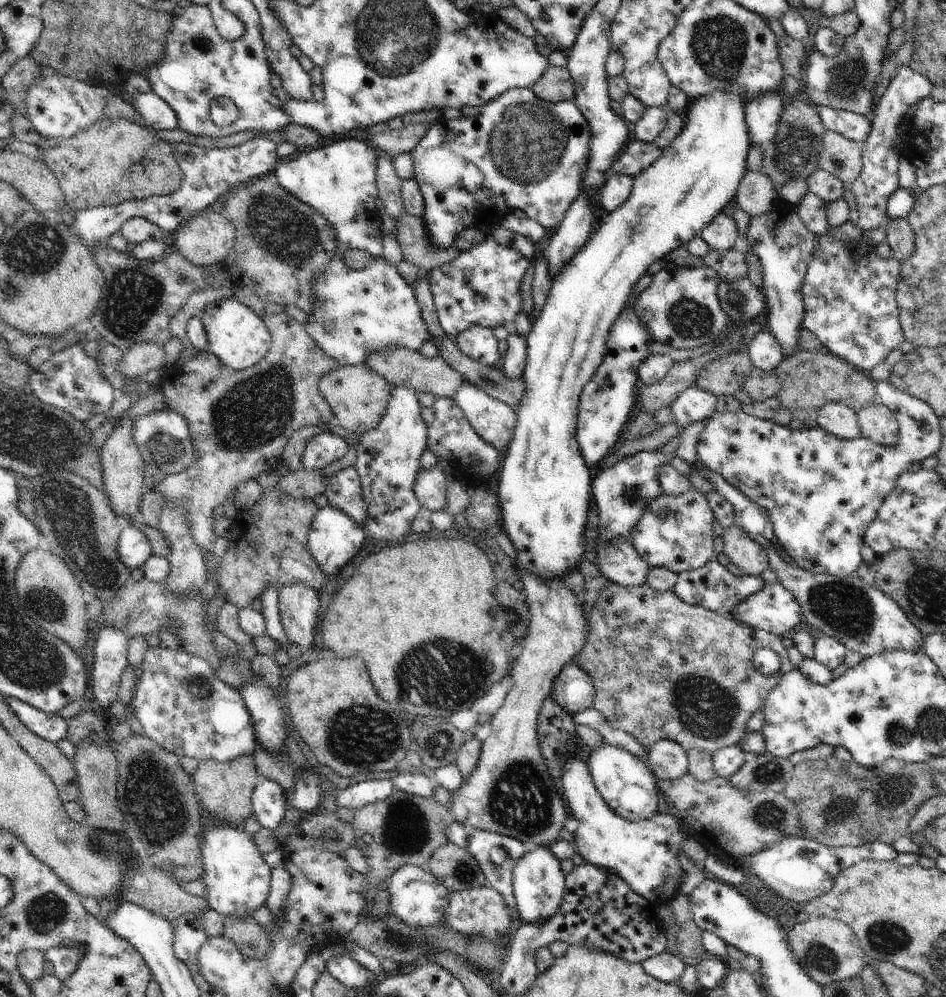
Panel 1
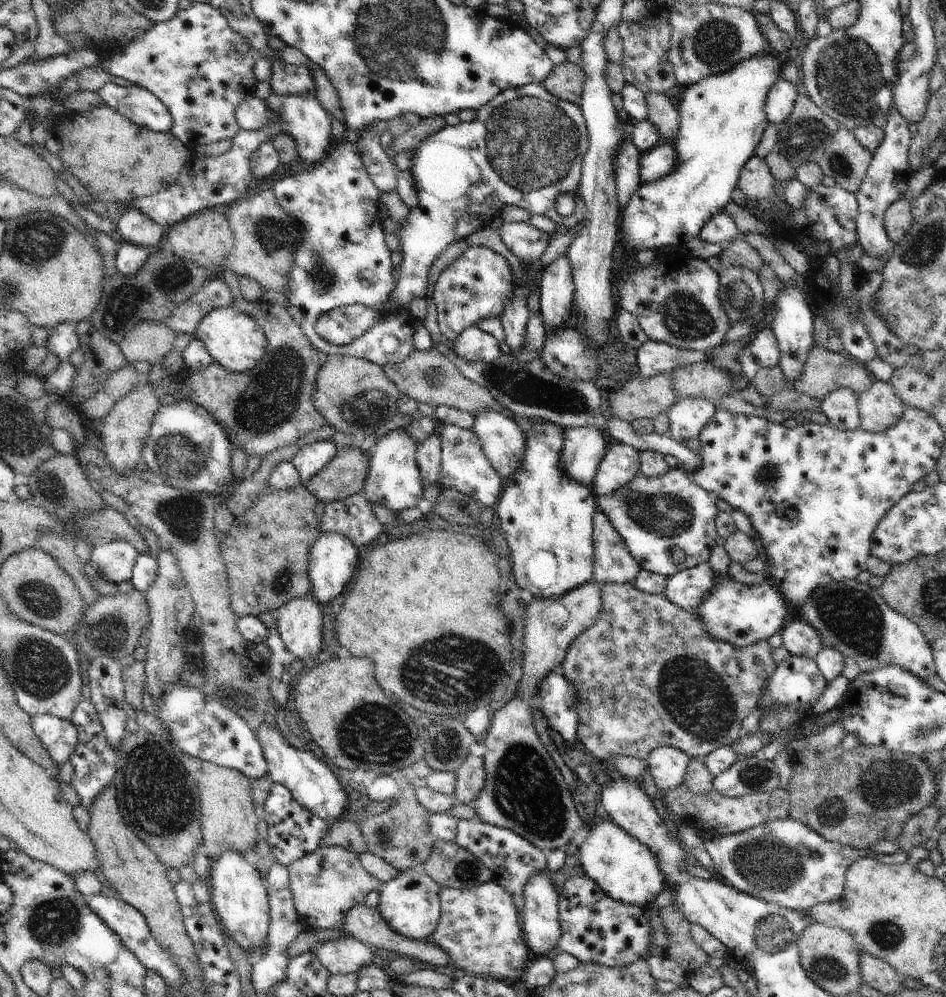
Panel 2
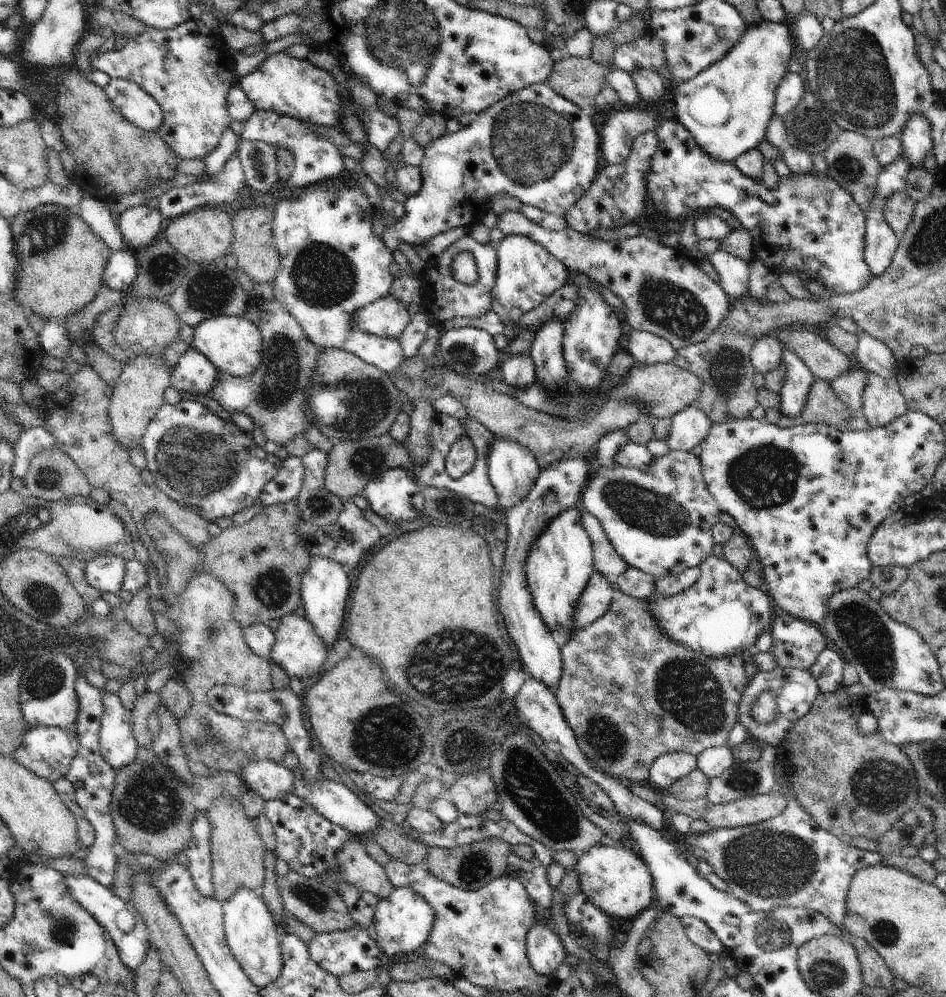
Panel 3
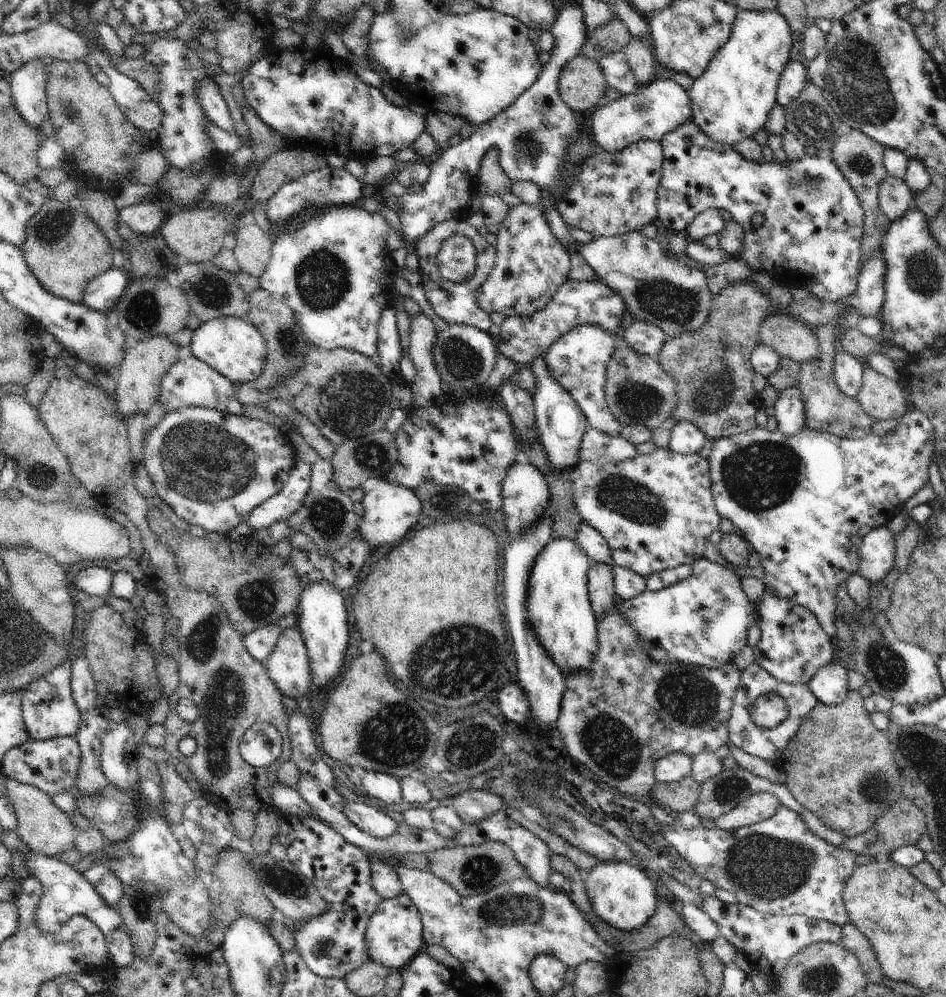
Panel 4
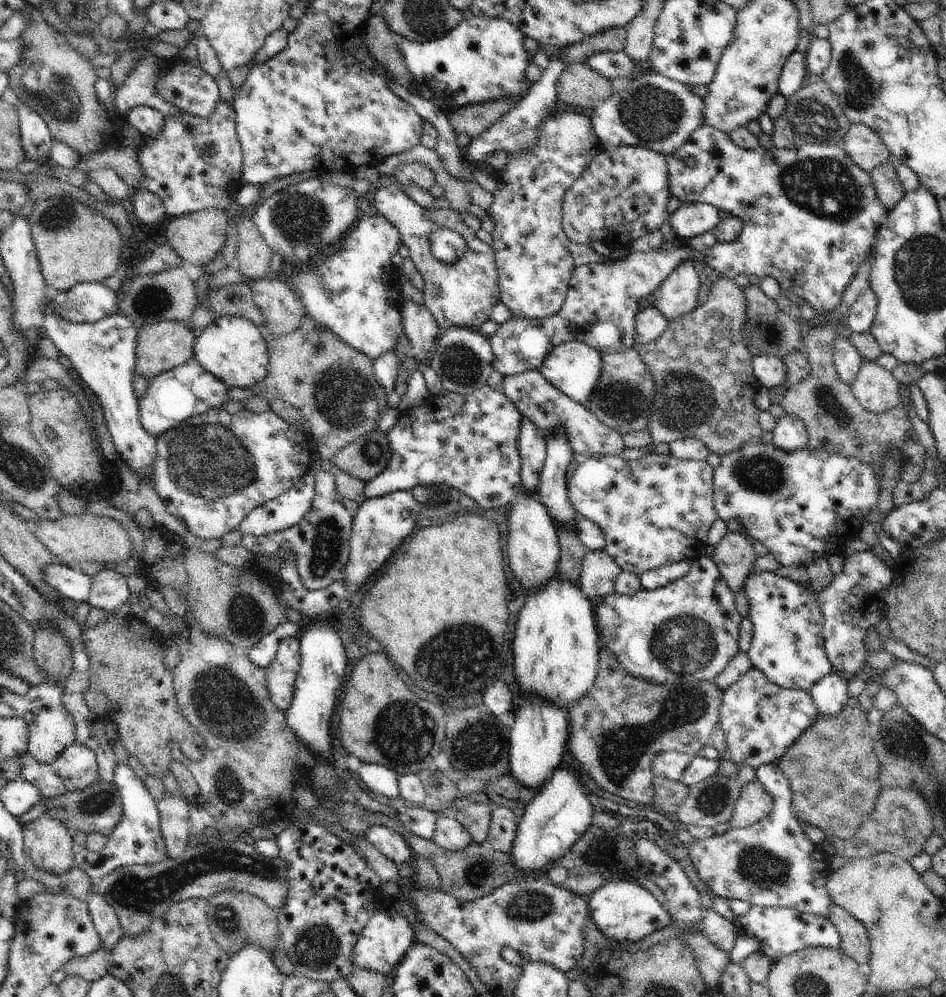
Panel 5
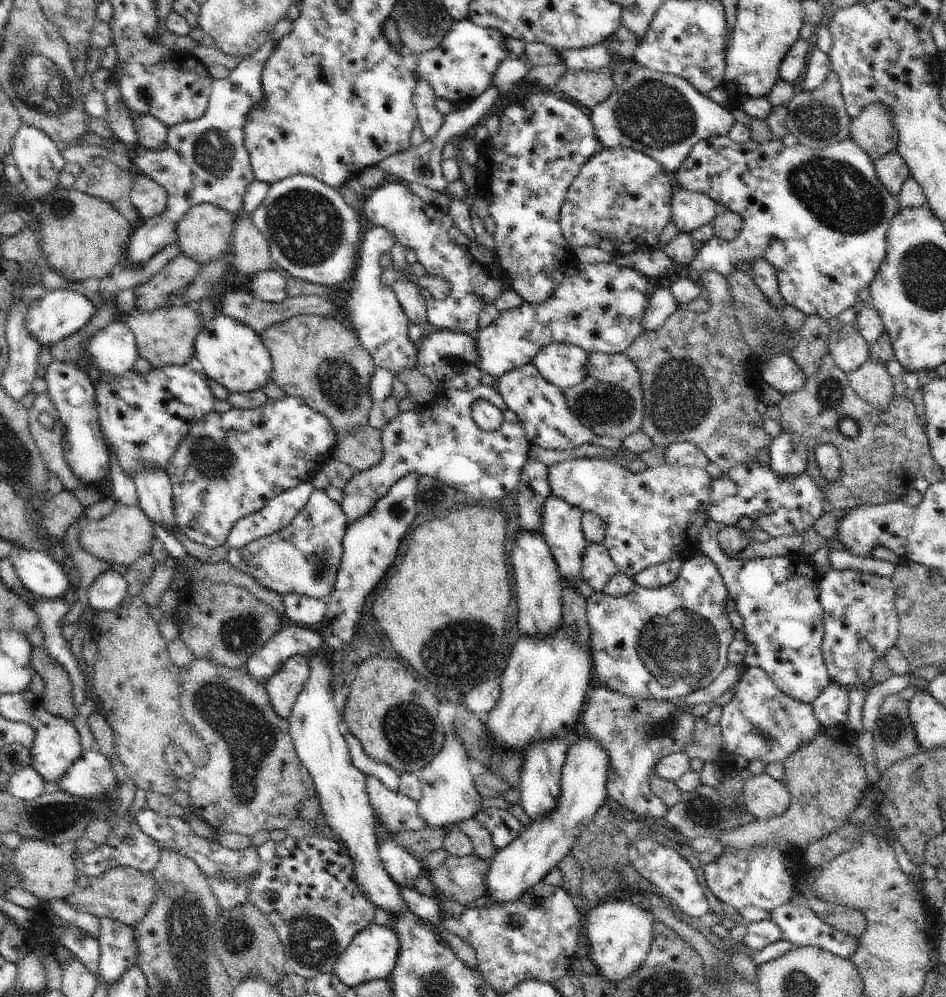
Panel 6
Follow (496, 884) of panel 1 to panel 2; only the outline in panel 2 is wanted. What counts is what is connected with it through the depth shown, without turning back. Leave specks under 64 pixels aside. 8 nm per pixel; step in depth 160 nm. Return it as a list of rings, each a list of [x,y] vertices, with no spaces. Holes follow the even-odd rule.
[[[457,819],[457,831],[453,841],[475,854],[493,872],[492,880],[512,893],[514,904],[519,911],[523,909],[523,890],[531,875],[539,875],[541,871],[547,870],[548,852],[540,850],[523,836],[506,827],[485,823],[482,820]]]

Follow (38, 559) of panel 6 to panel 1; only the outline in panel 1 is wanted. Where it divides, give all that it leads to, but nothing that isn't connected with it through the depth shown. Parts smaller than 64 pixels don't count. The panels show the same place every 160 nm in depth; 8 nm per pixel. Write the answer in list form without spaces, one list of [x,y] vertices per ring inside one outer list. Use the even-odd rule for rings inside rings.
[[[123,524],[117,544],[119,559],[130,570],[140,569],[152,555],[146,535],[132,524]]]

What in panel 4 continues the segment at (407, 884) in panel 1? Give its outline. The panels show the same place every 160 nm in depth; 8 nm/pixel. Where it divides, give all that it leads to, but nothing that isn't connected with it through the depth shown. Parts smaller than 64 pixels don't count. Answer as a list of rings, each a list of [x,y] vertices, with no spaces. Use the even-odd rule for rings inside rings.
[[[404,894],[393,899],[384,899],[367,924],[364,942],[370,961],[376,961],[385,967],[403,968],[425,947],[422,936],[423,924],[420,913],[412,899]]]

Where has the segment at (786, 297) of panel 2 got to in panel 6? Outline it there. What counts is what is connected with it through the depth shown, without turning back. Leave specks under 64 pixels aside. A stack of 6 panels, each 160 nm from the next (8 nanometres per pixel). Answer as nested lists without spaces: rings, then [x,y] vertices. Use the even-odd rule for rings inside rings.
[[[780,433],[769,446],[770,467],[780,479],[795,479],[807,470],[807,448],[796,433]]]

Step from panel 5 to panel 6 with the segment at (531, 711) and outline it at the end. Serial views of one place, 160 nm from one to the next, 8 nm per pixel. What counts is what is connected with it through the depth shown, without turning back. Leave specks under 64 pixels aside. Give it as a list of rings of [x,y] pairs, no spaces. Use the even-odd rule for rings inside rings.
[[[559,737],[537,743],[522,752],[524,762],[521,769],[521,806],[532,821],[541,819],[557,807],[557,801],[561,795],[561,772],[569,744],[569,738]]]

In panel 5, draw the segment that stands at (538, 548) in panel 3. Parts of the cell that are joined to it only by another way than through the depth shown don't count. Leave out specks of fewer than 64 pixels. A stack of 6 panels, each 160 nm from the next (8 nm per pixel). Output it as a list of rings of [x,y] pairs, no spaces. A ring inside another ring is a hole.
[[[558,574],[554,576],[544,587],[537,587],[530,597],[526,597],[525,605],[519,611],[512,646],[512,664],[521,698],[522,695],[535,695],[568,712],[592,688],[599,671],[599,654],[602,648],[593,602],[588,600],[580,588],[568,581],[561,581]]]

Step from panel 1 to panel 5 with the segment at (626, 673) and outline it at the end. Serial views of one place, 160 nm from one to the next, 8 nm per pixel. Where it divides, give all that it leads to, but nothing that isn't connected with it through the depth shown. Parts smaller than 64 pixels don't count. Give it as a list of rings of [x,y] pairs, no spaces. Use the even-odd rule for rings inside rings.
[[[601,649],[599,671],[592,688],[568,709],[569,739],[568,748],[580,766],[586,770],[600,787],[624,800],[635,804],[653,804],[655,790],[651,764],[654,759],[668,751],[678,751],[695,755],[701,748],[710,744],[710,736],[720,718],[723,690],[713,681],[698,681],[690,676],[668,677],[666,683],[655,685],[634,678],[622,668],[608,649]]]

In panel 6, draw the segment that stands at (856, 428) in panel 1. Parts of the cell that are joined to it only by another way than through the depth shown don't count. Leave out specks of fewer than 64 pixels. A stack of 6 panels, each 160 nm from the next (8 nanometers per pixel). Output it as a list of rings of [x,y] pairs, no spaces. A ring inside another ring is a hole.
[[[836,316],[826,321],[832,331],[829,349],[836,366],[846,374],[860,368],[870,357],[869,344],[854,325],[842,324]]]

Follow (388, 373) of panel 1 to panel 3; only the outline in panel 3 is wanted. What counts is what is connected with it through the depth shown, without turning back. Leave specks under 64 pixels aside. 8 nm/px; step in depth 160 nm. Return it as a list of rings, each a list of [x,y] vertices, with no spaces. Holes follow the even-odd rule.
[[[418,355],[405,358],[403,363],[389,375],[396,388],[400,392],[404,392],[412,402],[420,397],[434,402],[442,395],[454,395],[468,409],[470,417],[482,422],[496,436],[502,439],[511,439],[525,446],[535,456],[542,471],[552,463],[559,463],[562,456],[574,446],[574,442],[582,442],[582,448],[592,448],[600,440],[600,437],[604,436],[606,430],[625,429],[638,417],[646,415],[643,407],[640,404],[636,405],[632,400],[612,399],[602,402],[600,410],[597,410],[597,415],[588,424],[584,424],[582,420],[568,421],[562,417],[554,417],[552,414],[524,406],[512,395],[499,393],[490,382],[486,382],[484,379],[469,379],[455,373],[436,355],[430,359]]]

